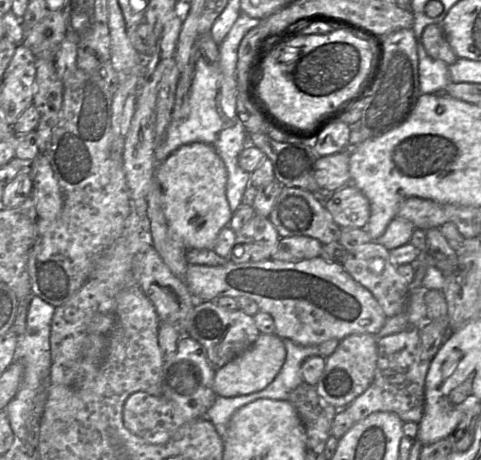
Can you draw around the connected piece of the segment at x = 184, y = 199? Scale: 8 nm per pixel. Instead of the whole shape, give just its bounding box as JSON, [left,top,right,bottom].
[155,142,232,249]

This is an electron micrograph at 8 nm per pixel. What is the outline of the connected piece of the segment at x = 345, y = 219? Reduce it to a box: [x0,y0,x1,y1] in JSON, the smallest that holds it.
[323,183,369,228]

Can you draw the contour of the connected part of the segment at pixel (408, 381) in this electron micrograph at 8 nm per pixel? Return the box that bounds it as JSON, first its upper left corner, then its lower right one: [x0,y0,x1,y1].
[345,325,431,423]

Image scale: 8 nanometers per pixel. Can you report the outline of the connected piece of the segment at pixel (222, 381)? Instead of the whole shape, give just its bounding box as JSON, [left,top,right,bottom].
[214,334,286,397]

